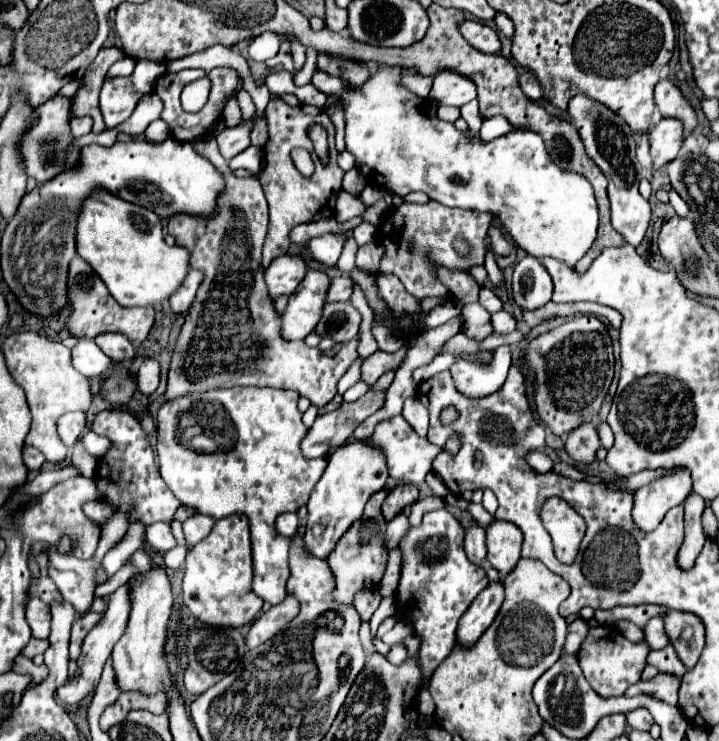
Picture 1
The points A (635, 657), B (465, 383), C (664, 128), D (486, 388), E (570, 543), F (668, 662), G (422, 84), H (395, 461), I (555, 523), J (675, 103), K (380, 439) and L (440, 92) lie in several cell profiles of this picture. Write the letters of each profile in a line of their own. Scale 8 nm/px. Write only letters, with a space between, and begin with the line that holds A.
A
B D
C
E I
F
G
H K
J
L

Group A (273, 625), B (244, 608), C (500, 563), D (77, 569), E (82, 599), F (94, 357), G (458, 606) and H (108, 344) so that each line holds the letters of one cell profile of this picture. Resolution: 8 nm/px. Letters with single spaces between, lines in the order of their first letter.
A
B
C
D E
F
G
H

